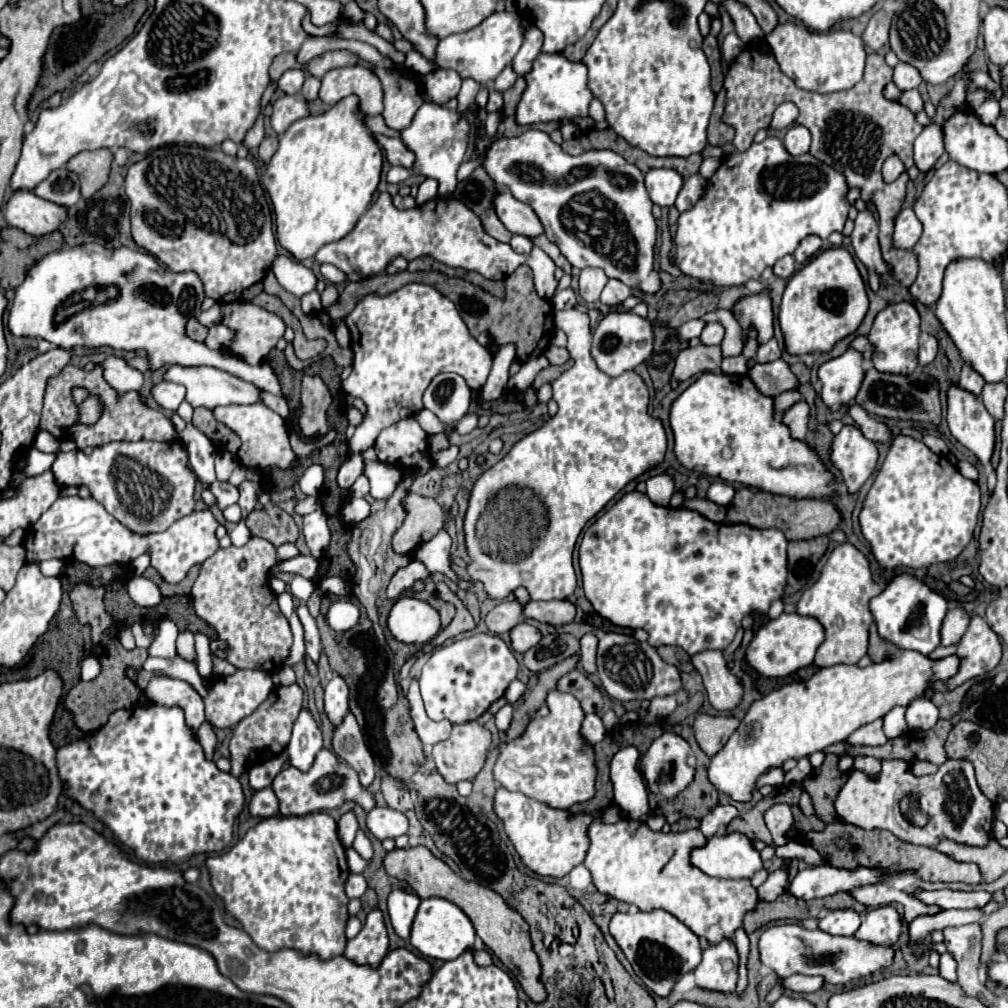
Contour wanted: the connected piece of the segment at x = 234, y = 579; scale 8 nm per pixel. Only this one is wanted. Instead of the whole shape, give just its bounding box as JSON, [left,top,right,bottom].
[191,537,293,673]

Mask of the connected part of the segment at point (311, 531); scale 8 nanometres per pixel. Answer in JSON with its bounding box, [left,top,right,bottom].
[303,509,329,557]

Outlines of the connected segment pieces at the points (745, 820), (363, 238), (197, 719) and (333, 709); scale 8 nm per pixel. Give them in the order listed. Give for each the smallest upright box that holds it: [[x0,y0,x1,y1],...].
[[727,807,773,845],[319,193,557,299],[145,677,205,739],[325,673,349,725]]

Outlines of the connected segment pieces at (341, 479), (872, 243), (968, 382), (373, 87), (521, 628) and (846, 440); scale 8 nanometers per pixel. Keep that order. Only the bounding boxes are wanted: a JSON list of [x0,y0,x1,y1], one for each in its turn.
[[337,453,363,489],[851,209,891,275],[959,363,985,397],[319,65,383,115],[511,621,541,653],[831,425,877,493]]

